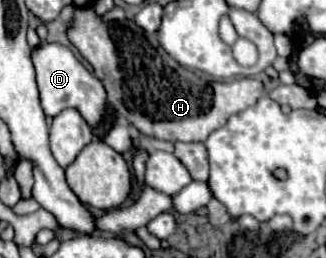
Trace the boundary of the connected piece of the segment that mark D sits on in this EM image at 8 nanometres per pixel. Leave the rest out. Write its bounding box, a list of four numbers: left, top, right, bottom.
[31,42,107,126]

